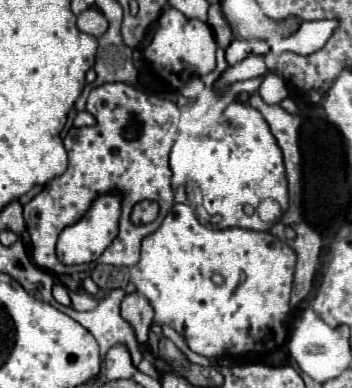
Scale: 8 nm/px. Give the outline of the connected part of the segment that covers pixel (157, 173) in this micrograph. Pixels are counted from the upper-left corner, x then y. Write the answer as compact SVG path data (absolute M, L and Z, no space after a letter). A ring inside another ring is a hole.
M106 83L90 91L86 111L90 111L98 119L98 123L94 127L74 127L68 131L64 139L64 147L70 157L70 165L66 173L56 177L50 185L44 187L42 193L38 193L28 205L24 205L24 219L32 239L34 263L58 275L72 275L72 273L94 269L94 263L68 267L58 261L54 249L60 231L64 227L78 223L82 215L86 215L86 211L90 209L90 195L96 195L96 191L122 191L120 231L112 241L112 245L100 255L96 263L122 265L122 267L136 265L140 261L142 239L154 233L162 225L162 219L174 205L174 195L170 187L172 171L168 165L168 153L178 135L176 129L180 117L178 107L168 99L148 95L144 91L134 89L132 85ZM132 123L138 125L138 137L126 139L124 131ZM142 199L158 201L160 215L156 221L136 227L130 223L130 211Z

